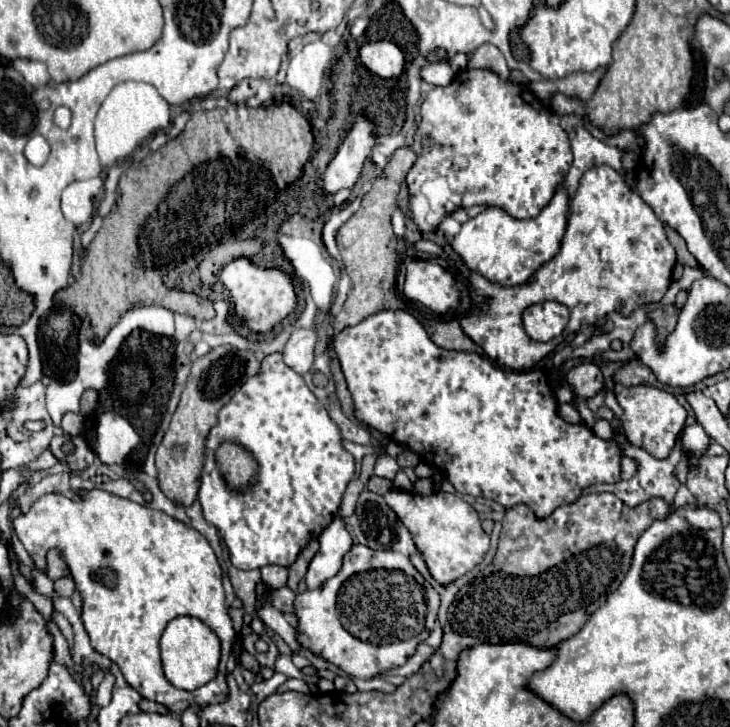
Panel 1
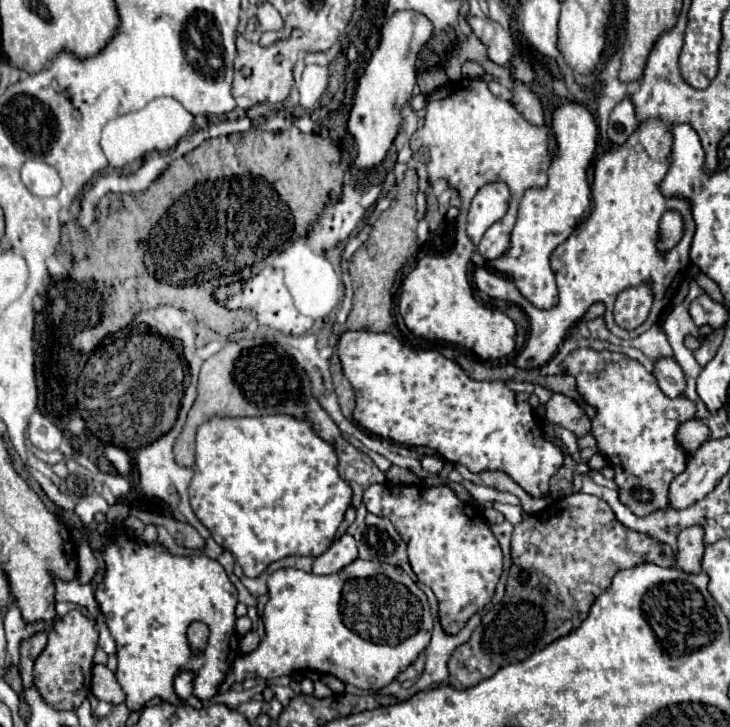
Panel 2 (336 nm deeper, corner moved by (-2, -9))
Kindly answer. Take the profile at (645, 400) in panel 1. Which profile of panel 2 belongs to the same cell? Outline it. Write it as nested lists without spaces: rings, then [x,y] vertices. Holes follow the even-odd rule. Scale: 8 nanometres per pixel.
[[[576,349],[564,363],[564,371],[576,377],[578,391],[584,401],[594,405],[598,415],[592,421],[592,433],[598,441],[600,453],[608,465],[616,471],[614,481],[620,487],[620,499],[636,515],[646,515],[654,509],[668,507],[668,487],[676,475],[684,471],[686,453],[676,445],[674,433],[682,419],[664,417],[666,409],[690,411],[694,417],[694,403],[686,397],[670,399],[656,385],[656,377],[648,373],[638,361],[628,359],[622,353]],[[636,491],[650,491],[650,499],[640,503]]]

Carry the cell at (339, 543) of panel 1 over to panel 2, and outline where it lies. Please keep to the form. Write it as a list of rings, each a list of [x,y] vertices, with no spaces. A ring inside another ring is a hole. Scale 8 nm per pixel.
[[[346,533],[346,535],[342,535],[340,541],[332,543],[328,547],[328,551],[324,551],[320,557],[316,557],[314,567],[312,567],[312,573],[316,573],[316,575],[332,575],[332,573],[338,573],[340,569],[344,569],[346,565],[350,565],[356,557],[358,557],[356,543]]]

